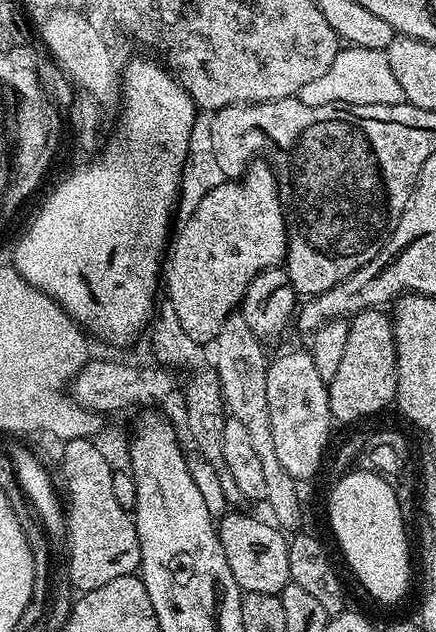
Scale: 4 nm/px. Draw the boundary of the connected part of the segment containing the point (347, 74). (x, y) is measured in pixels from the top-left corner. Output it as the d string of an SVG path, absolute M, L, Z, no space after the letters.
M342 46L337 52L335 61L331 61L331 69L323 73L315 81L303 85L296 93L296 99L303 105L318 107L332 103L350 103L351 105L395 105L406 102L403 89L395 73L391 73L391 65L383 51L363 49L362 47Z

